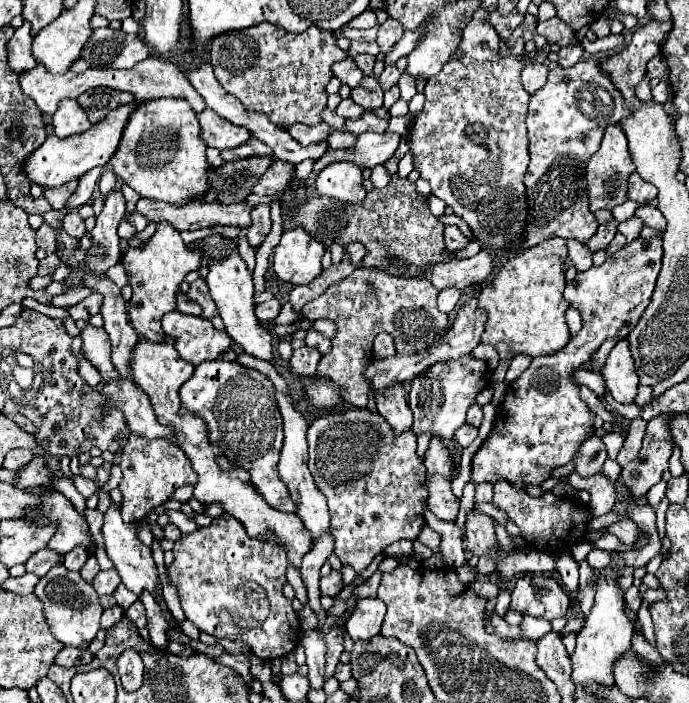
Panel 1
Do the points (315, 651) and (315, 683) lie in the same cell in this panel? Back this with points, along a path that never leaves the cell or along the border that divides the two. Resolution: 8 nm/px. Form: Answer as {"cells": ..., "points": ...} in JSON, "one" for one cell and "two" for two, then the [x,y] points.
{"cells":"one","points":[[313,678]]}

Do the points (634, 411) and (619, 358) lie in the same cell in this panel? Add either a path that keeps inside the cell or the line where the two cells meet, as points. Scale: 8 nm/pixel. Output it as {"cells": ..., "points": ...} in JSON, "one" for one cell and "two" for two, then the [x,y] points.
{"cells":"two","points":[[606,387],[608,387],[610,393],[612,394],[612,397],[616,401],[618,401],[618,403],[634,403]]}

